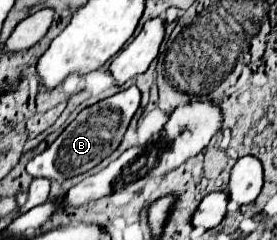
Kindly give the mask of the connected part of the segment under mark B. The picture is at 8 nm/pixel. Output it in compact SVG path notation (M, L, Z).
M131 85L129 89L123 89L113 97L107 97L91 107L85 107L43 153L35 155L27 163L27 173L31 177L45 177L49 181L65 181L69 177L91 171L119 147L131 117L139 109L139 99L141 99L139 89Z

